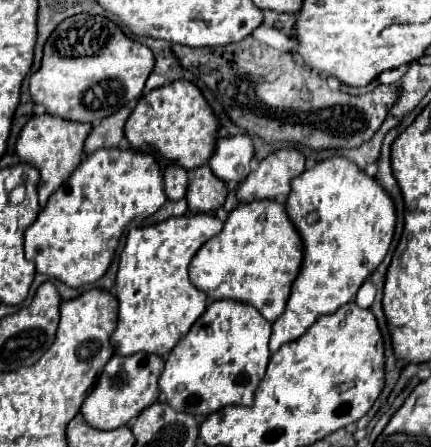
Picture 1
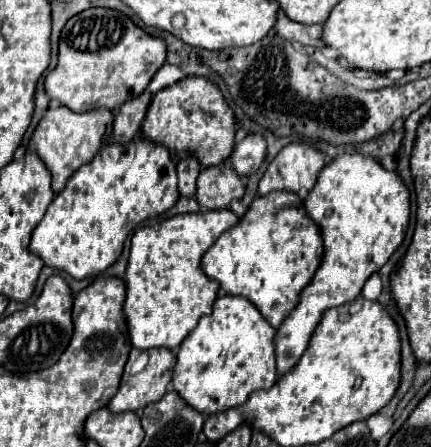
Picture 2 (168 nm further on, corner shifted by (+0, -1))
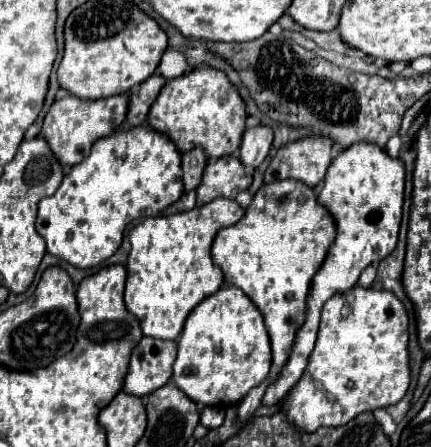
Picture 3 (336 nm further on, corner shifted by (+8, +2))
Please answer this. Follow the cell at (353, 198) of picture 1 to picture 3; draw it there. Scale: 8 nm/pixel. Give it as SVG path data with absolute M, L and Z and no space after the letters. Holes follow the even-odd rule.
M352 144L350 148L340 152L328 166L324 184L318 192L318 202L328 212L332 212L332 218L336 222L336 240L332 242L324 264L312 278L306 302L306 320L298 328L300 332L296 332L292 350L280 370L280 376L268 386L264 394L262 404L266 406L274 406L302 376L308 356L316 344L324 302L336 294L348 292L352 286L356 286L366 266L378 264L396 248L404 202L404 164L400 158L390 158L382 148L374 144Z

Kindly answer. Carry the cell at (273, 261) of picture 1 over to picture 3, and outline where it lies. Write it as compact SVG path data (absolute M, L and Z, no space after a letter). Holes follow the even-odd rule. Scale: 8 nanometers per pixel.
M296 180L264 184L256 192L252 204L246 208L242 220L222 228L216 234L212 244L212 260L224 272L224 282L228 286L240 288L262 312L274 354L270 376L264 380L264 384L252 388L252 392L248 392L248 396L238 404L240 422L246 422L254 416L266 386L284 366L294 334L304 322L310 282L322 266L334 238L336 230L332 216L316 202L316 192Z

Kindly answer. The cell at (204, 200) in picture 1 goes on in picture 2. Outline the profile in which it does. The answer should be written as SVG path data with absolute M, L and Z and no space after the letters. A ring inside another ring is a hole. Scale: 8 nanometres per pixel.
M228 161L202 169L198 177L196 199L202 209L224 209L234 199L242 199L246 191L246 181L232 171Z

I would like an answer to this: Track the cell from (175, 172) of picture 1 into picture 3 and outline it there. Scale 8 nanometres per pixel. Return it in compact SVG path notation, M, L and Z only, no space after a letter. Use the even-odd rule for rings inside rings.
M194 148L192 152L182 154L182 182L184 182L184 192L196 190L196 186L200 184L202 178L202 170L206 166L206 156L204 152L200 152L200 148Z

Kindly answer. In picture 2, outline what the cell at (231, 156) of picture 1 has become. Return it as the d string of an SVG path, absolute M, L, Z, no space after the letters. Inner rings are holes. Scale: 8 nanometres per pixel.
M250 133L244 141L236 143L232 151L232 167L238 175L252 175L260 169L266 157L266 139L260 133Z

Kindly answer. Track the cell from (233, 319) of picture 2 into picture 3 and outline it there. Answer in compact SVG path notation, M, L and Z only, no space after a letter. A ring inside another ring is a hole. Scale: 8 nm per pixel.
M222 286L190 312L178 338L172 380L198 408L228 408L266 380L270 364L272 352L262 314L242 290L236 286Z

